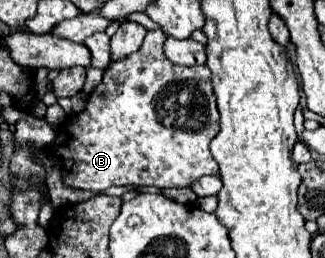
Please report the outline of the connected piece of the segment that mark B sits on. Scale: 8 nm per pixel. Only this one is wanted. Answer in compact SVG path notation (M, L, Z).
M160 29L148 31L142 47L122 61L106 67L102 83L88 97L86 109L67 118L57 129L54 143L48 151L62 162L64 181L76 189L108 189L126 185L156 185L156 187L192 187L204 175L218 175L218 163L210 153L210 141L218 135L220 113L210 83L210 69L180 67L166 61L162 53Z

